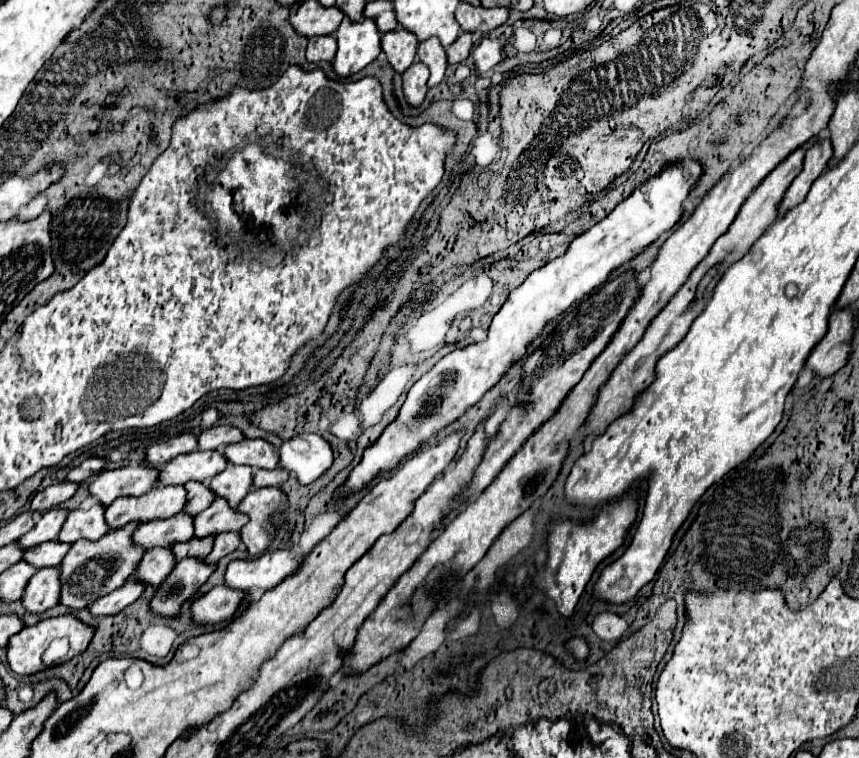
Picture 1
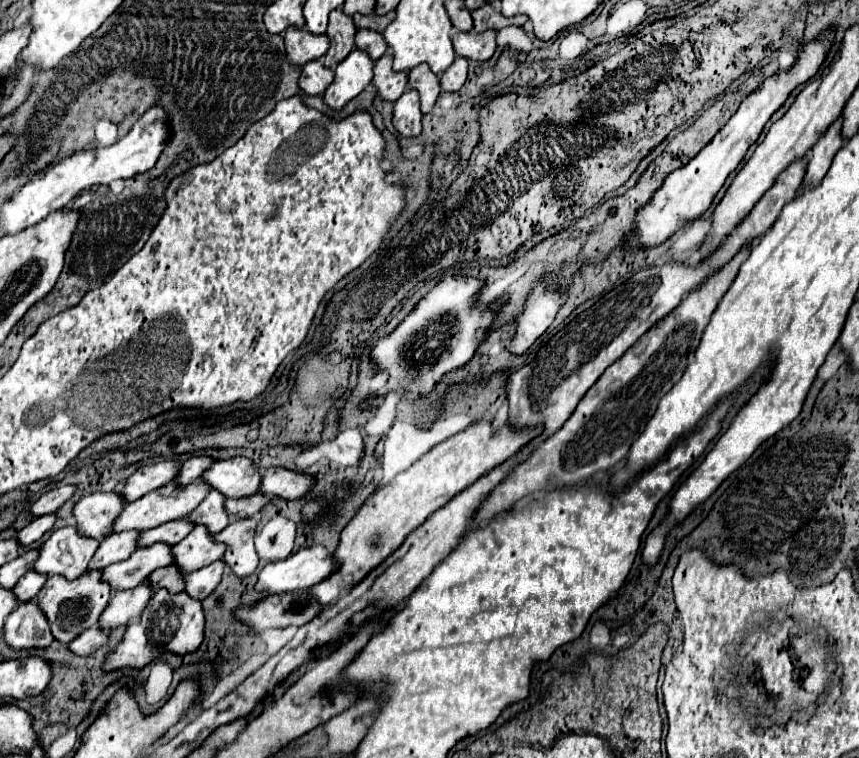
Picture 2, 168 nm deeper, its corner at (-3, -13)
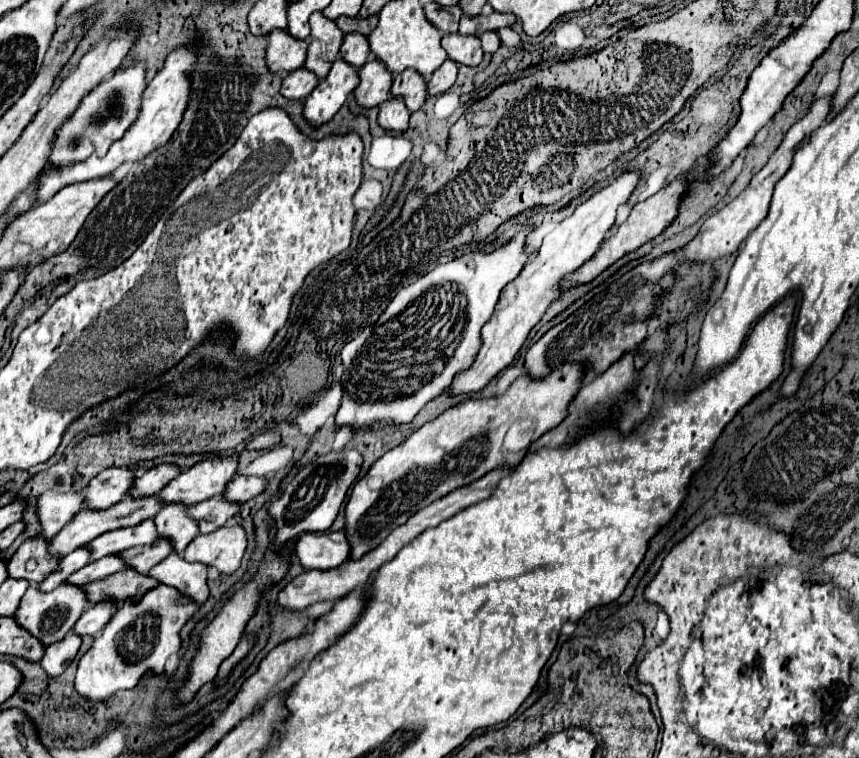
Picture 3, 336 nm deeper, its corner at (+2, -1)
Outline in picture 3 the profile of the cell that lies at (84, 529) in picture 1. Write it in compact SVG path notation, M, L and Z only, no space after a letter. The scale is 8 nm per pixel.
M36 535L26 539L8 561L8 575L16 579L28 579L40 583L52 571L56 571L60 557L50 553L50 539Z

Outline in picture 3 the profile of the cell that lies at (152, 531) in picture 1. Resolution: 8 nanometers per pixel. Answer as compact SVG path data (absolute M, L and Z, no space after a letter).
M112 553L112 555L106 555L98 561L84 565L80 571L76 571L76 575L68 577L68 581L84 585L84 583L90 583L90 581L102 581L102 579L106 579L106 577L118 573L118 571L126 571L126 569L128 569L126 559L118 553Z

